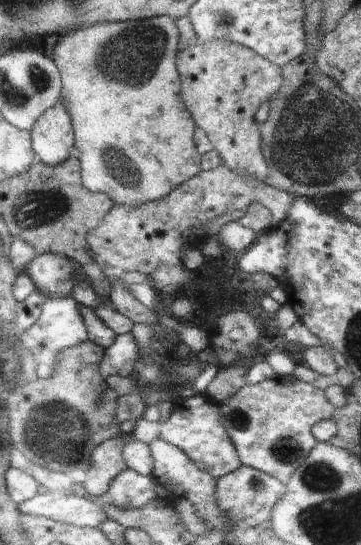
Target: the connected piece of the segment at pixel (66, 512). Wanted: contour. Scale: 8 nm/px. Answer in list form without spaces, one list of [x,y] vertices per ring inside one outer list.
[[[39,493],[35,499],[25,501],[23,511],[77,527],[100,527],[105,519],[99,504],[87,503],[77,497],[53,499],[51,493]]]

